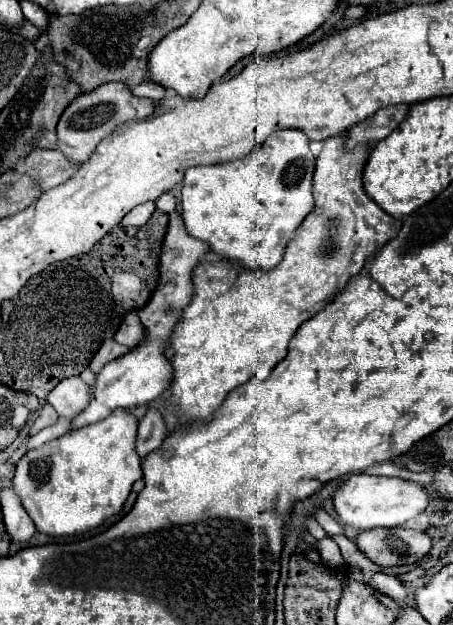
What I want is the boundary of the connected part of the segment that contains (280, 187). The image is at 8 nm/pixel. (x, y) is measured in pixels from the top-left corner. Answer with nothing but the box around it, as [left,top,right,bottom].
[182,129,316,267]

